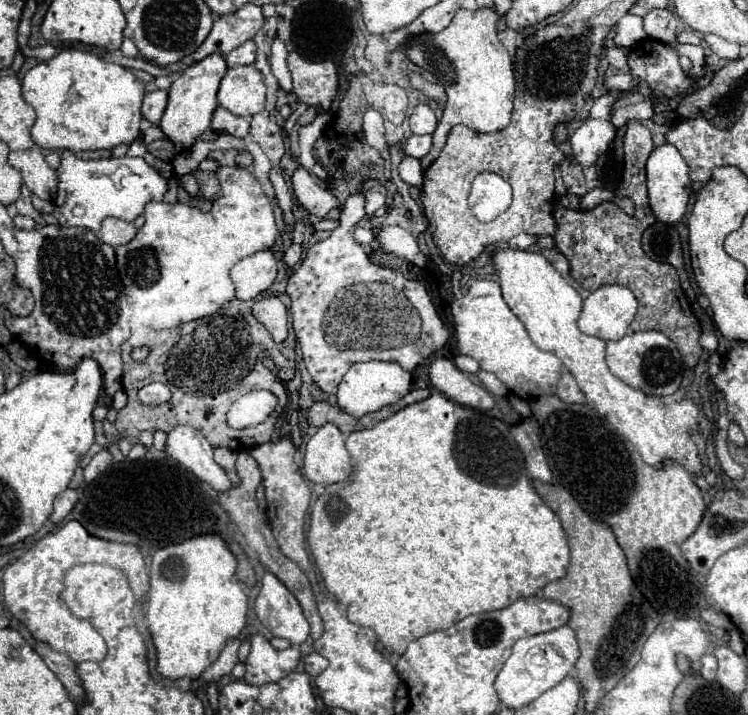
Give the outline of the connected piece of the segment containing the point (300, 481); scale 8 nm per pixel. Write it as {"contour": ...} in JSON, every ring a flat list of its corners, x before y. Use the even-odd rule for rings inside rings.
{"contour":[[280,439,276,443,264,443,252,449,252,457,256,457,262,477,264,477,264,487,266,487,266,503,268,503,268,517,270,525,274,531,274,537,286,557,292,557,300,565,302,571,308,573,308,577,314,577,314,569,310,565,310,559,304,549,304,517,310,505,310,487,304,481,300,467,294,461,294,445,290,439]]}

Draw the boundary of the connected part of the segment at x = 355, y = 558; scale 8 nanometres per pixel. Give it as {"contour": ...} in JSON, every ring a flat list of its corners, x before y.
{"contour":[[433,391,432,395,430,395,428,399,418,401,418,403,412,403,412,405,408,405,408,407,400,409,398,413,394,413,392,417,388,417,388,419,384,419,384,421,380,421,378,425,374,425,374,427,370,427,370,429,362,429,362,431,356,431,356,433,344,434,344,437,346,437,344,447,346,447,346,451,348,451,348,453,350,453,350,457,352,457,352,465,354,465,354,469,352,469,352,475,348,477,348,481,328,485,328,487,326,487,326,491,324,491,324,493,318,497,318,501,314,503,312,513,310,513,310,527,308,527,308,545,310,545,310,551,312,551,312,555,314,555,316,565,318,565,318,569,320,569,320,575,322,575,322,579,324,579,326,589,328,589,328,591,330,591,330,593,332,593,332,595,334,595,334,597,336,597,336,599,346,607,348,619,350,619,352,623,356,623,356,625,362,625,362,627,370,627,370,629,374,629,374,633,376,633,378,641,382,641,382,643,384,643,384,647,386,647,388,651,392,651,392,653,402,655,402,653,406,651,406,645,408,645,410,641,414,641,414,639,418,639,418,637,422,637,422,635,428,635,428,633,432,633,432,631,448,629,448,627,452,627,454,623,462,621,462,619,464,619,464,617,468,617,468,615,474,615,474,613,486,613,486,611,496,611,496,609,504,609,504,607,512,605,514,601,518,601,520,597,536,595,536,593,540,593,540,589,542,589,542,587,546,587,548,583,558,581,558,579,562,579,562,577,566,575,566,567,568,567,568,561,570,561,570,551,568,551,568,539,566,539,566,533,564,533,564,529,562,529,562,525,560,525,560,519,558,519,558,515,556,515,556,513,554,513,554,511,552,511,552,509,550,509,550,507,540,499,540,495,536,493,536,489,534,489,534,481,538,481,538,479,530,479,530,475,528,475,528,471,526,471,526,459,524,459,522,451,518,449,516,441,514,441,512,437,504,435,500,429,510,429,510,427,508,427,506,423,502,423,500,419,488,417,486,413,476,411,476,409,468,409,468,407,464,407,464,405,456,405,454,401,450,401,450,399,440,392]]}

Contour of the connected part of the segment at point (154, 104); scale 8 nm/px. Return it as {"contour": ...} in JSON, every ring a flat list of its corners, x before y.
{"contour":[[162,89,148,91,144,95,144,101,142,101,142,115,144,115,144,119,148,119,148,121,158,125,162,115,164,115,166,103,168,103,168,93,166,91,162,91]]}

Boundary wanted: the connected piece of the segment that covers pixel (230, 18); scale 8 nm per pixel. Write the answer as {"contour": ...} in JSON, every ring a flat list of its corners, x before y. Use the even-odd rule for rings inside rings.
{"contour":[[246,3,238,11,220,17,214,21,214,27,202,47,192,55,192,61,200,61,200,57,206,57,208,53,228,55,232,49,252,39,262,29,264,21,266,17,262,9,254,3]]}

